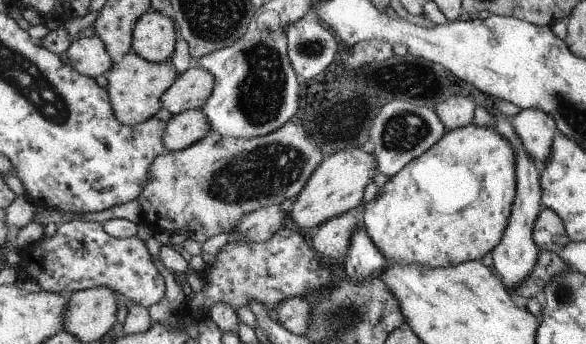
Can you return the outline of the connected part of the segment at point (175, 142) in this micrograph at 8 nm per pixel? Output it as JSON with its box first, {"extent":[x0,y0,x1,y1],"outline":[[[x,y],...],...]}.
{"extent":[164,109,212,151],"outline":[[[189,109],[166,122],[164,145],[167,151],[183,151],[201,139],[212,130],[208,117],[203,109]]]}

